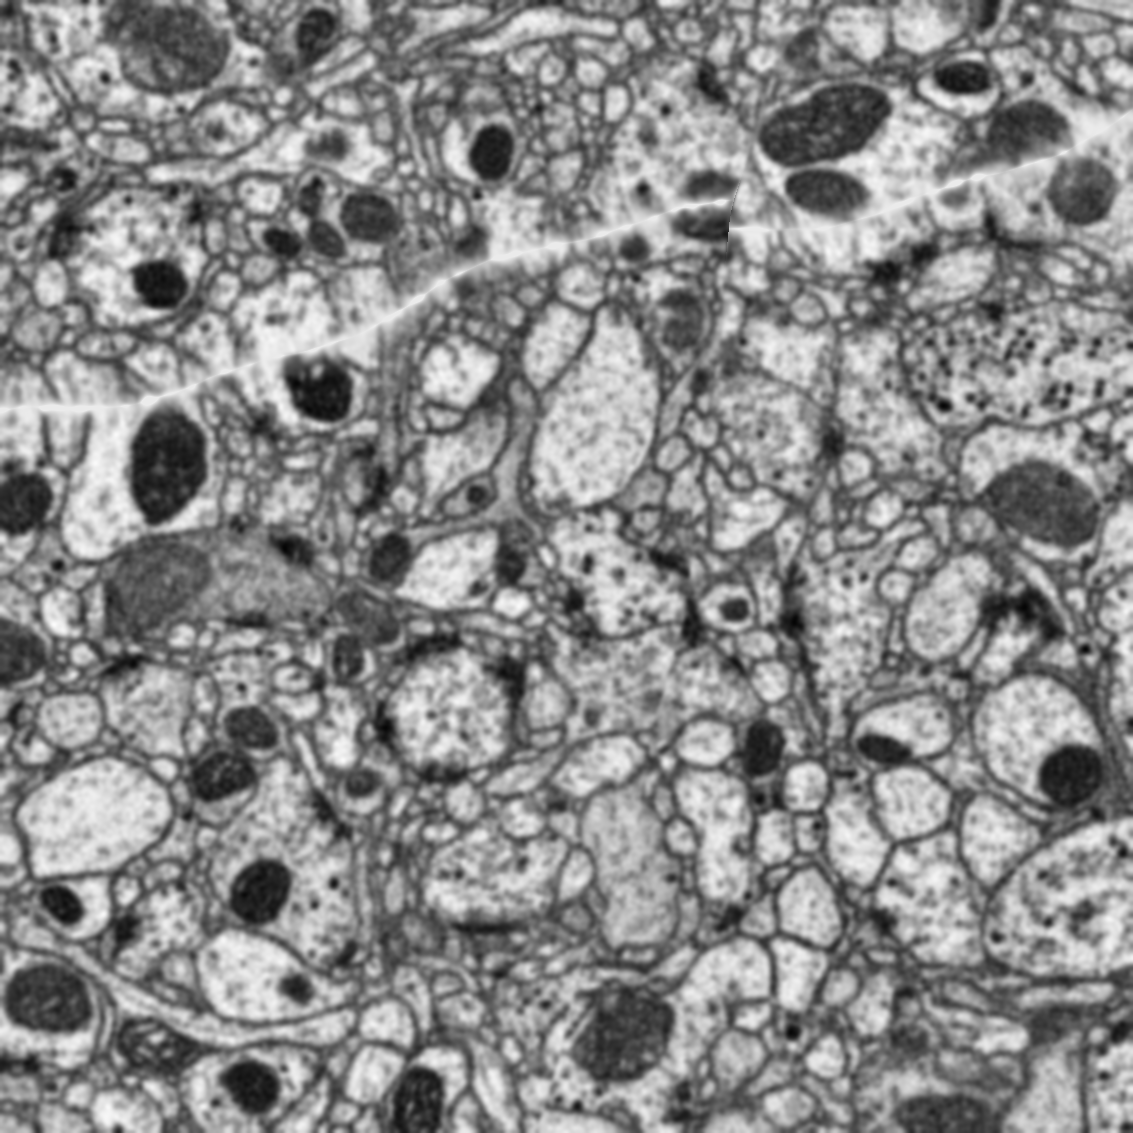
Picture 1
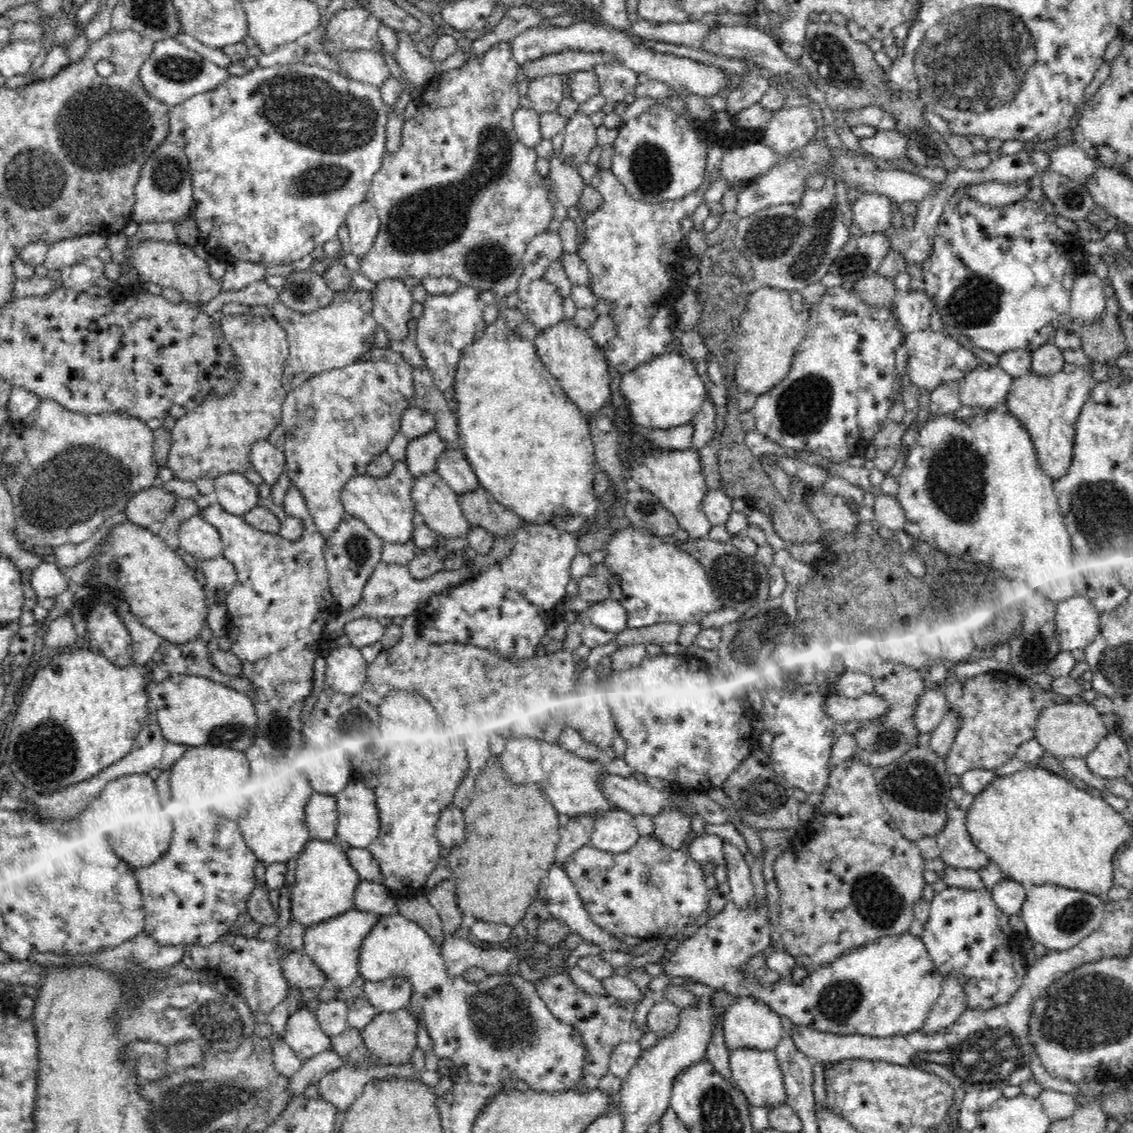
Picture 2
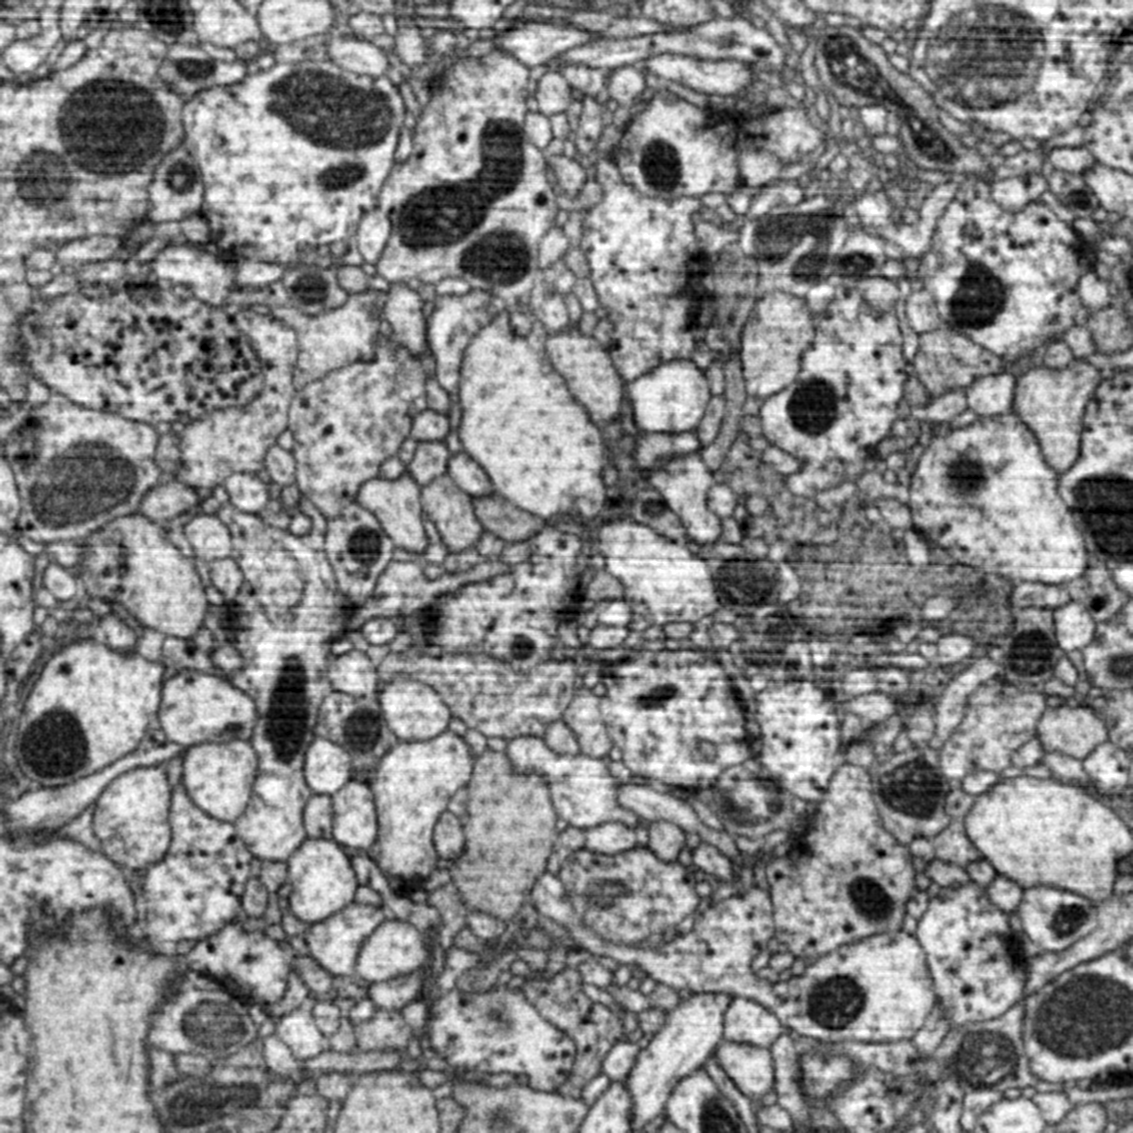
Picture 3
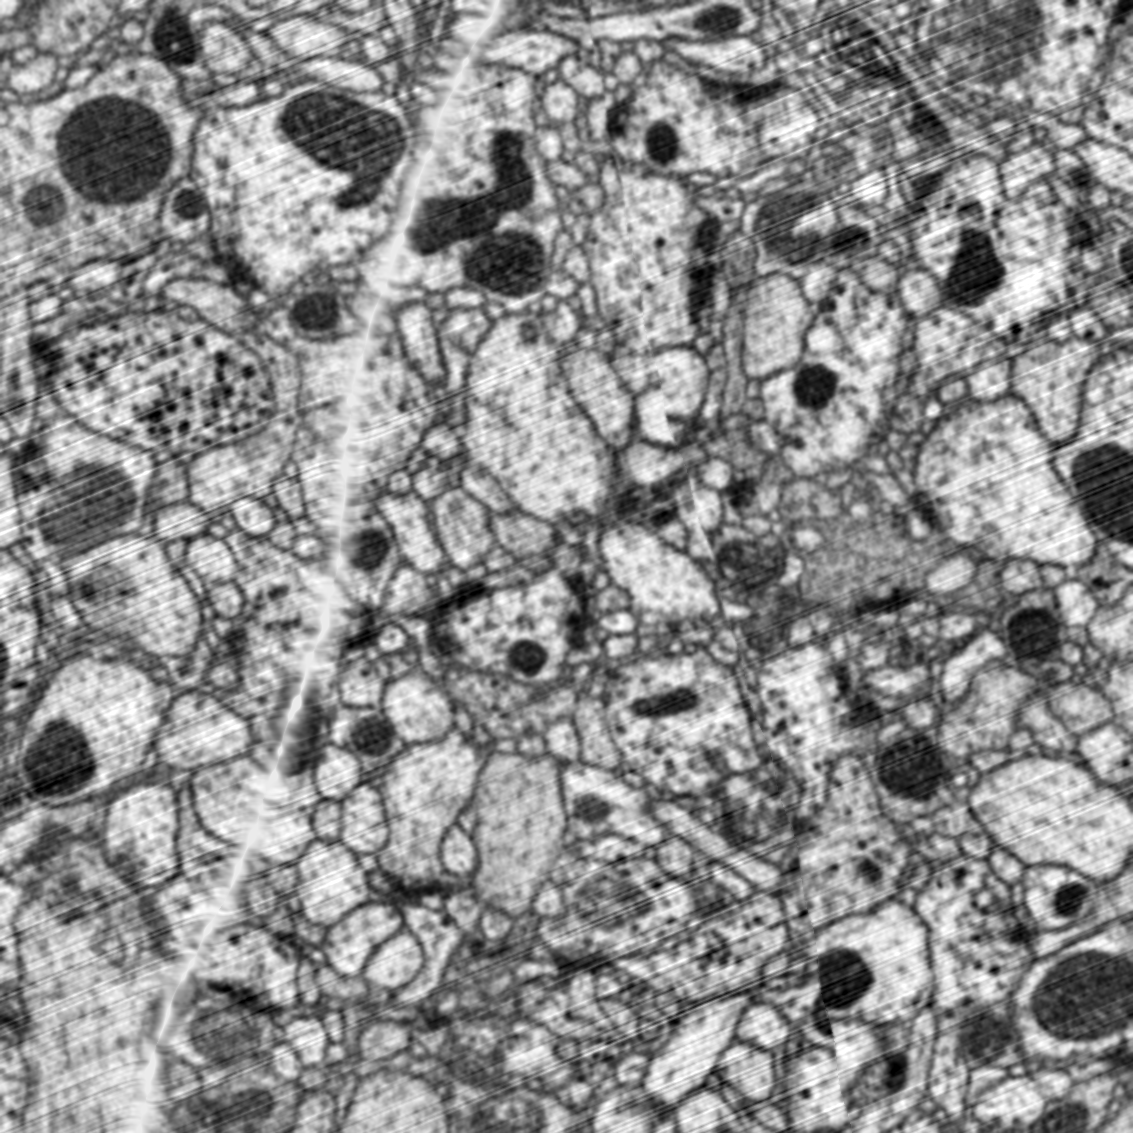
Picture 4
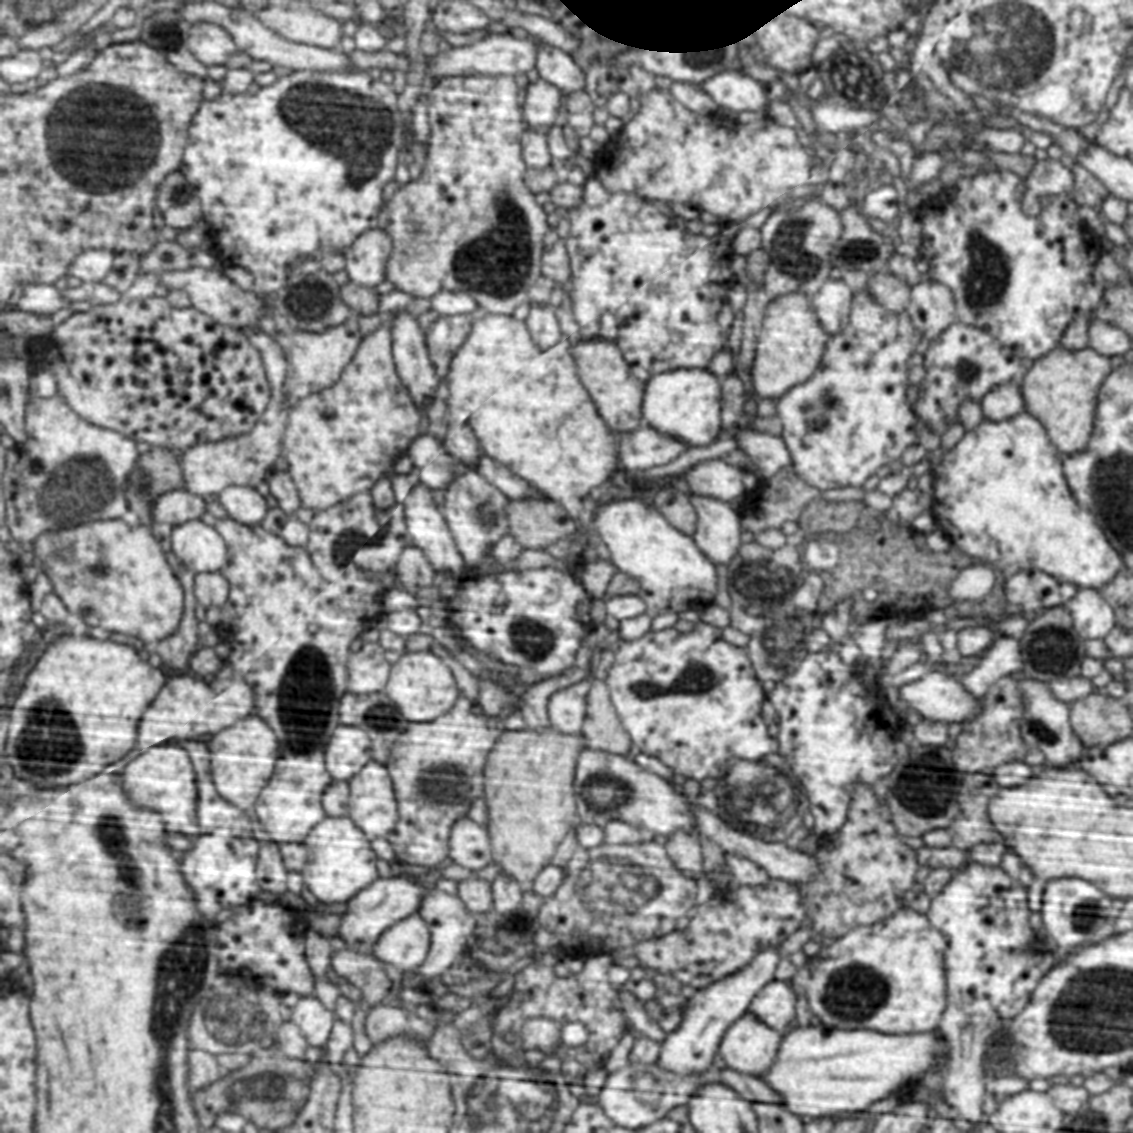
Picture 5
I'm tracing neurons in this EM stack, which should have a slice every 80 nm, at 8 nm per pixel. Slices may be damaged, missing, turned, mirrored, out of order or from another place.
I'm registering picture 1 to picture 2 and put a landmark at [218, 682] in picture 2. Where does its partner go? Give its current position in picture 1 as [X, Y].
[897, 697]

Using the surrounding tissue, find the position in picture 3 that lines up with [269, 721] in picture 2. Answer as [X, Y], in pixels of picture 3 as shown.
[275, 719]

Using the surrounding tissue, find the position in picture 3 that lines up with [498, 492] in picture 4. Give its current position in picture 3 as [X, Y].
[492, 484]

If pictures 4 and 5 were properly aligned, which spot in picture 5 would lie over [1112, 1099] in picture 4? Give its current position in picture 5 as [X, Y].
[1125, 1112]

